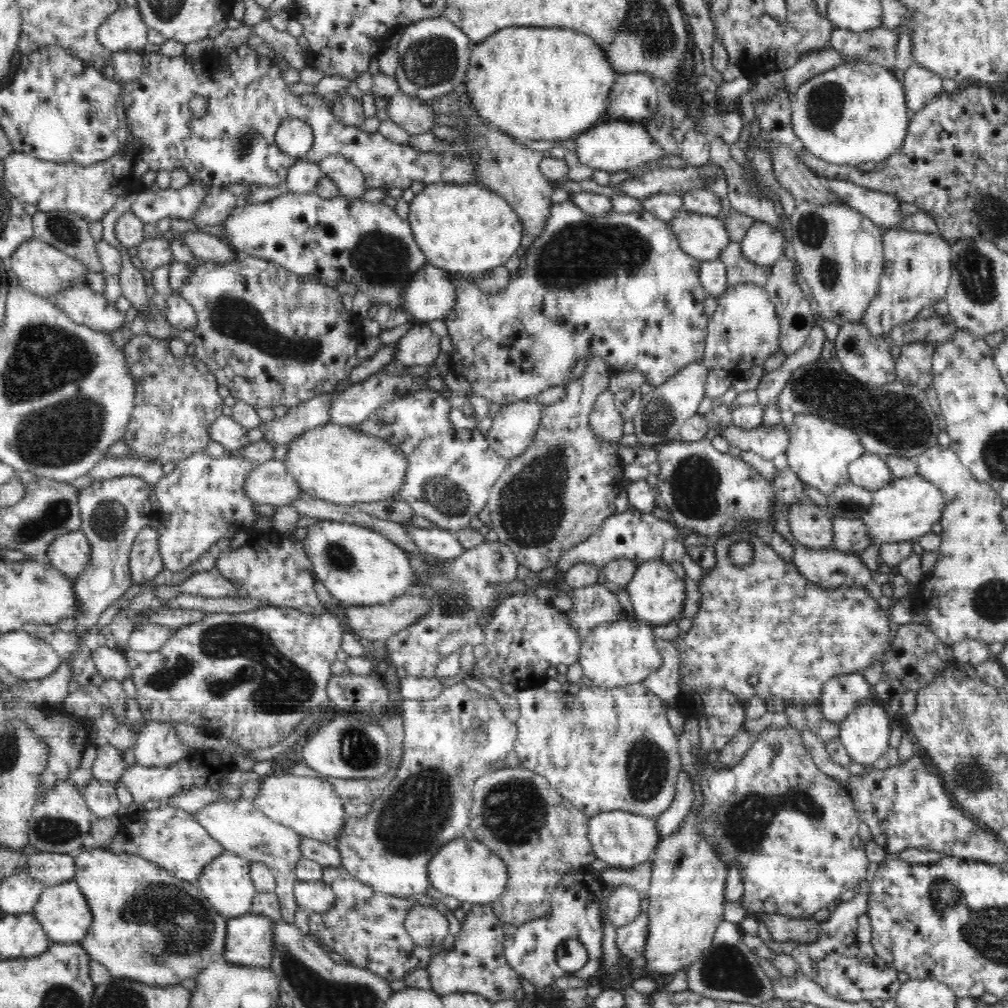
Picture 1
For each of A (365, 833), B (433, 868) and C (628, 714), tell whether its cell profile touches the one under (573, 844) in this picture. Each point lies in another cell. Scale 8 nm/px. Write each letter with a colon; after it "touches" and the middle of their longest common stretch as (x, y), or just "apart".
A: touches (472, 795)
B: touches (505, 865)
C: touches (555, 789)

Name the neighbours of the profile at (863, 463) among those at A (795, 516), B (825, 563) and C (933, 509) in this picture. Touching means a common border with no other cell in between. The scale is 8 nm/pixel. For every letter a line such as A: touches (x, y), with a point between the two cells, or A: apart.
A: apart
B: apart
C: touches (882, 485)

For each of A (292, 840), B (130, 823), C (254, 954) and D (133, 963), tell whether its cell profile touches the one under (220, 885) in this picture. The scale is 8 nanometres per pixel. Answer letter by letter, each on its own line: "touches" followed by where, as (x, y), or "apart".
A: touches (237, 854)
B: touches (207, 863)
C: touches (239, 915)
D: touches (209, 901)

